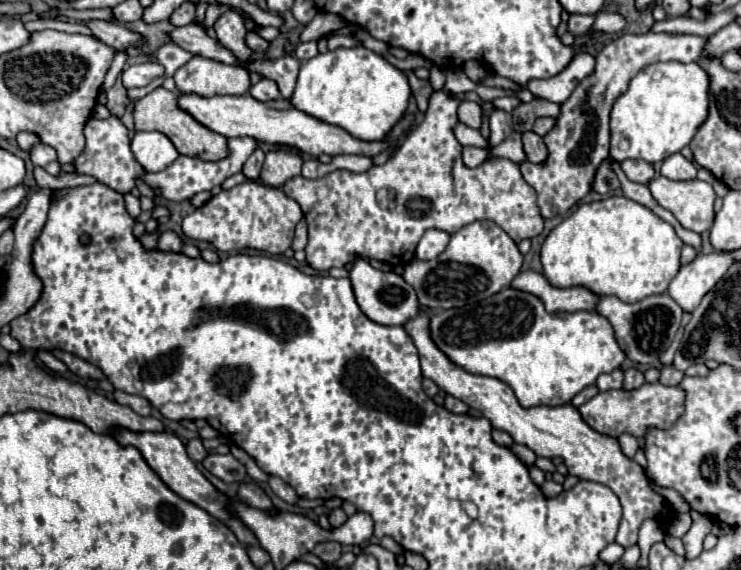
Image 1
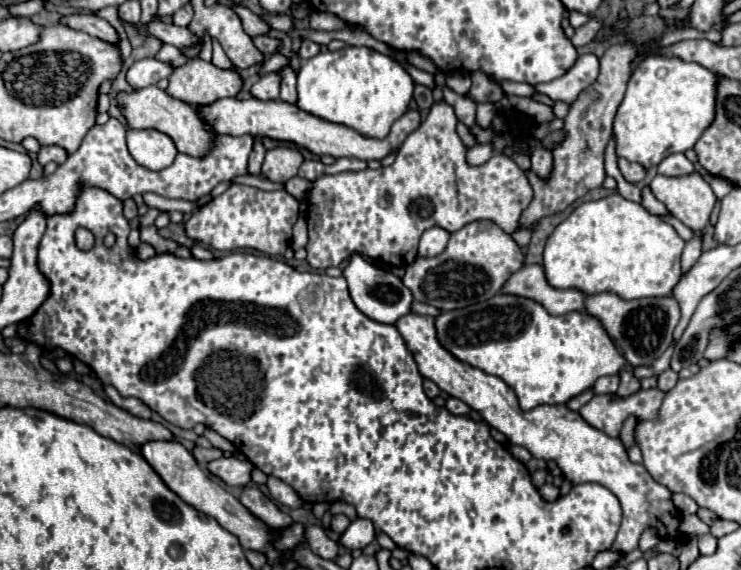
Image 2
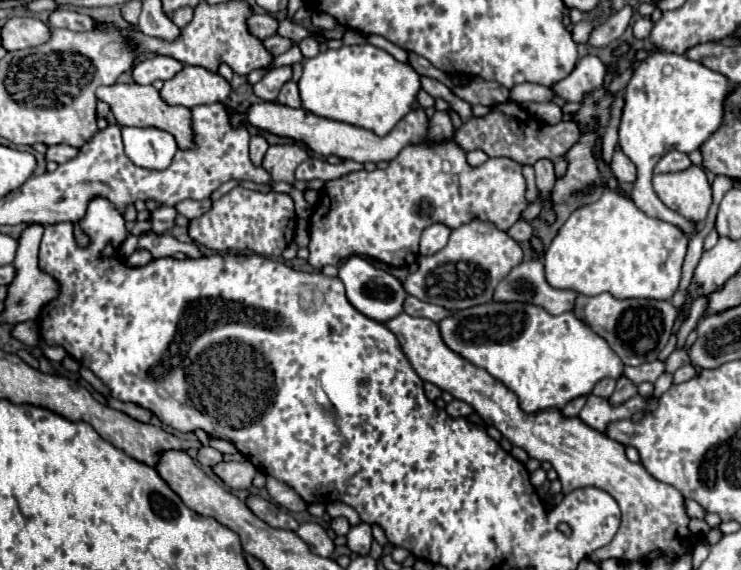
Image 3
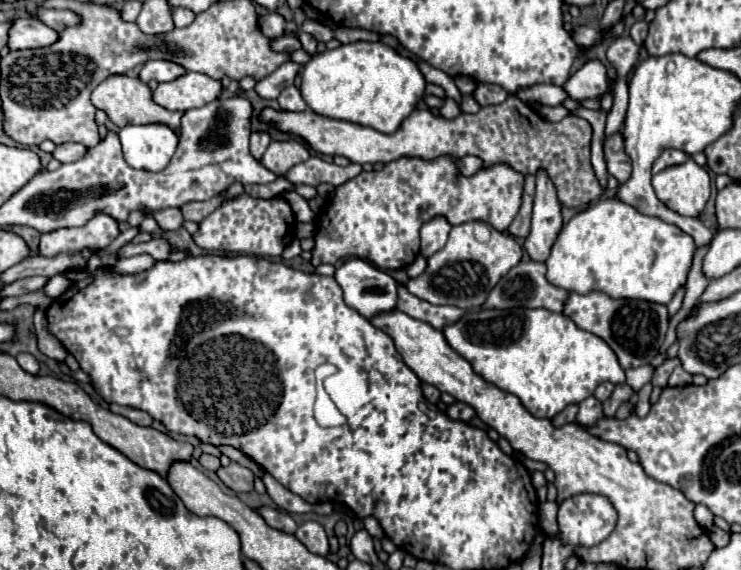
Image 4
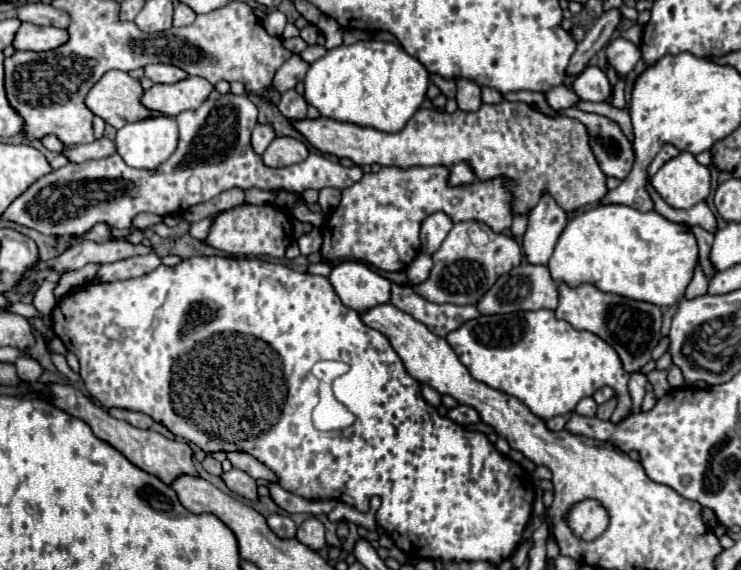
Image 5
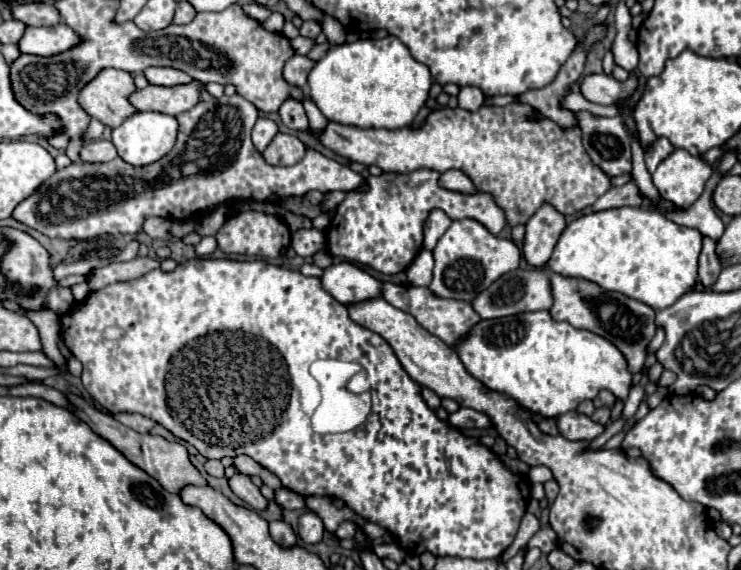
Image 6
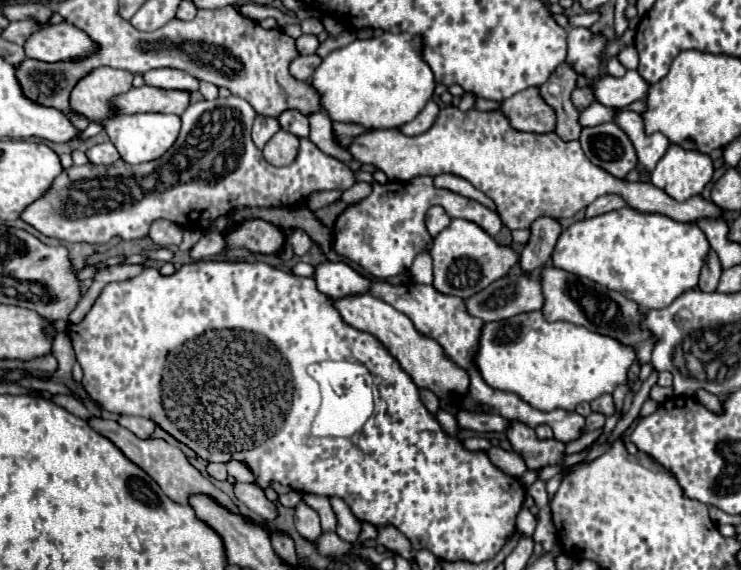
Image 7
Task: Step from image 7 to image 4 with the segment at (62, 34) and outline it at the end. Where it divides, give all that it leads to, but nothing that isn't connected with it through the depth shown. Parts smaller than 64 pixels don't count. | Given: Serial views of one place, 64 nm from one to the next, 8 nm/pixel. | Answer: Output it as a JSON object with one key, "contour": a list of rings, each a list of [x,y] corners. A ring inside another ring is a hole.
{"contour":[[[16,18],[10,30],[8,48],[24,50],[24,48],[46,48],[58,40],[58,32],[40,24],[34,18]]]}

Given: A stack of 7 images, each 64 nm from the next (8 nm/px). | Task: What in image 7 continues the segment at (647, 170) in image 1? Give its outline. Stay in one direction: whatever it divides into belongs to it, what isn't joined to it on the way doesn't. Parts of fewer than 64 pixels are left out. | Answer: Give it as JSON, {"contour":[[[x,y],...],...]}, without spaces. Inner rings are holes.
{"contour":[[[616,124],[584,128],[580,140],[588,160],[612,176],[624,178],[638,164],[638,156],[630,138]]]}

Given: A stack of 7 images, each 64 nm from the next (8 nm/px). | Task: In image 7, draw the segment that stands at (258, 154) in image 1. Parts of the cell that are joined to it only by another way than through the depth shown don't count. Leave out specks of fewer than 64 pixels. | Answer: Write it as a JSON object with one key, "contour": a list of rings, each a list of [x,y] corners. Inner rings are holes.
{"contour":[[[256,116],[254,128],[252,128],[252,140],[258,148],[264,148],[264,144],[280,130],[280,124],[276,118],[266,118],[266,116]]]}

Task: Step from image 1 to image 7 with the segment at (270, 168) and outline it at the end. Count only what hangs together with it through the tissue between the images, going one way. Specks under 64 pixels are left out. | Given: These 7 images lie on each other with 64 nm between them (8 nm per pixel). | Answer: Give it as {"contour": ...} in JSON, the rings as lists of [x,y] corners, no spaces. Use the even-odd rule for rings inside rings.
{"contour":[[[278,130],[276,136],[272,136],[272,140],[268,140],[268,144],[262,148],[262,152],[272,166],[288,166],[298,154],[298,144],[300,140],[296,136],[286,130]]]}

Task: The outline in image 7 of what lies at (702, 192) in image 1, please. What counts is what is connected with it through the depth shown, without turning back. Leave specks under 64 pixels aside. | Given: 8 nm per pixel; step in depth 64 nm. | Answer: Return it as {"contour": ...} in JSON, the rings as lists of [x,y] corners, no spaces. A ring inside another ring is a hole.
{"contour":[[[670,144],[650,174],[650,182],[670,194],[674,200],[684,202],[692,196],[698,196],[712,176],[714,166],[708,154],[688,150],[680,144]]]}

